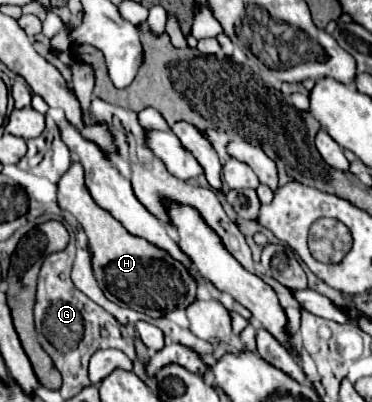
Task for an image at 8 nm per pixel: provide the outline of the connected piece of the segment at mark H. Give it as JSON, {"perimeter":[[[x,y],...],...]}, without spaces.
{"perimeter":[[[73,163],[73,167],[69,167],[69,171],[61,177],[57,199],[59,207],[69,211],[87,233],[93,253],[93,271],[107,299],[121,305],[129,303],[131,309],[155,319],[165,317],[169,311],[173,311],[179,305],[181,295],[183,299],[187,299],[189,285],[181,277],[177,261],[147,239],[131,235],[123,227],[123,223],[117,221],[109,211],[97,207],[97,203],[89,195],[89,189],[85,187],[85,173],[79,163]]]}

